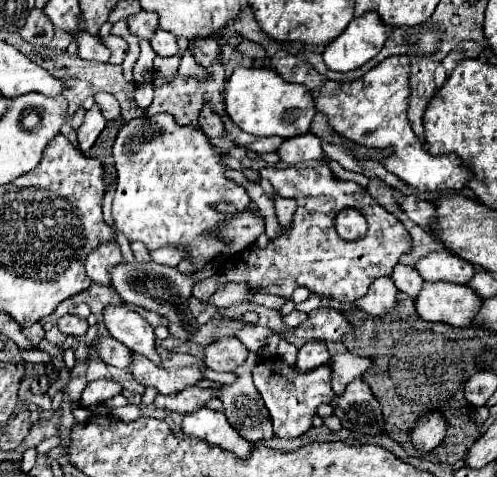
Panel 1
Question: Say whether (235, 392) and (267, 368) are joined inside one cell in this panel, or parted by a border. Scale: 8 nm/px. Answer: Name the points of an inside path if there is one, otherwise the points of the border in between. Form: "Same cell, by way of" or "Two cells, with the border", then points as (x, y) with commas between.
Two cells, with the border (260, 360), (252, 369), (252, 377), (256, 389), (260, 392), (270, 412), (275, 437)

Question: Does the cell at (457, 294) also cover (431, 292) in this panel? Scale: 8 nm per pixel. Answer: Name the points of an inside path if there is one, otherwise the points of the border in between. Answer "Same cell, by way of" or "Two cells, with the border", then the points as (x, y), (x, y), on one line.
Same cell, by way of (432, 290)

